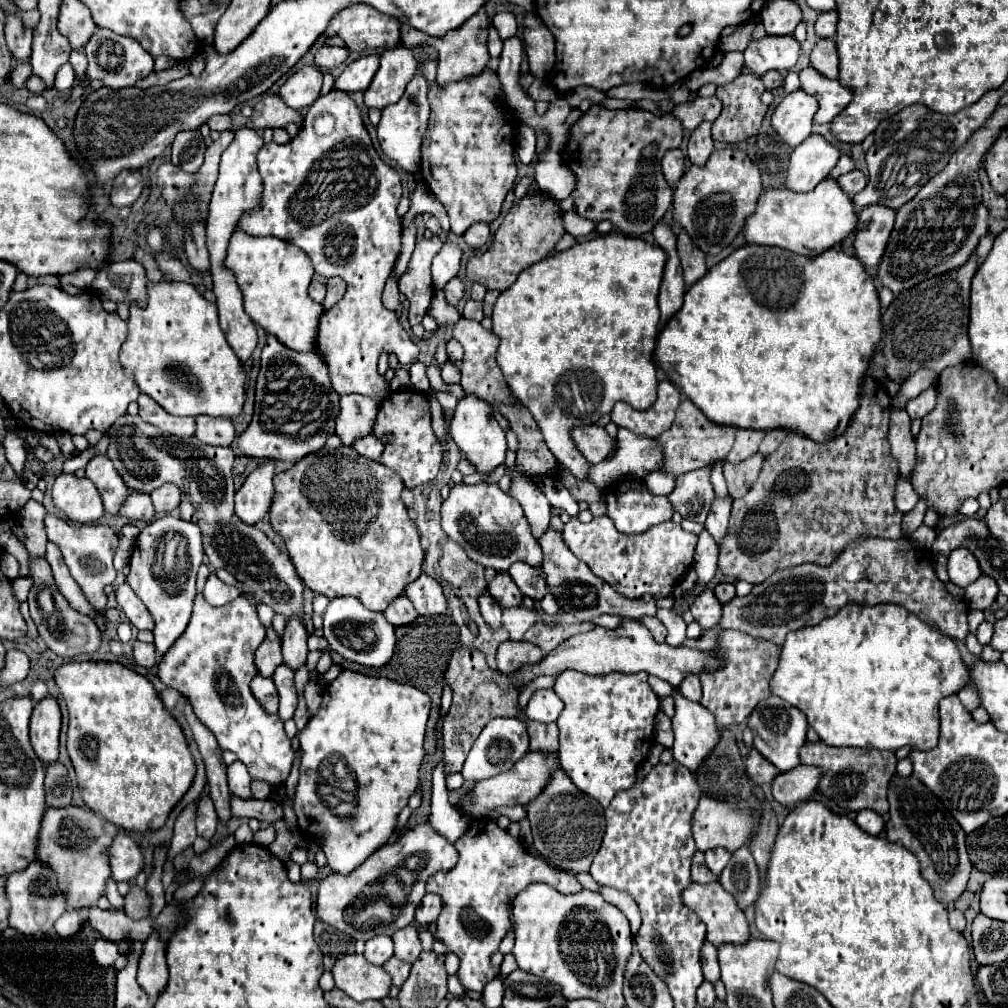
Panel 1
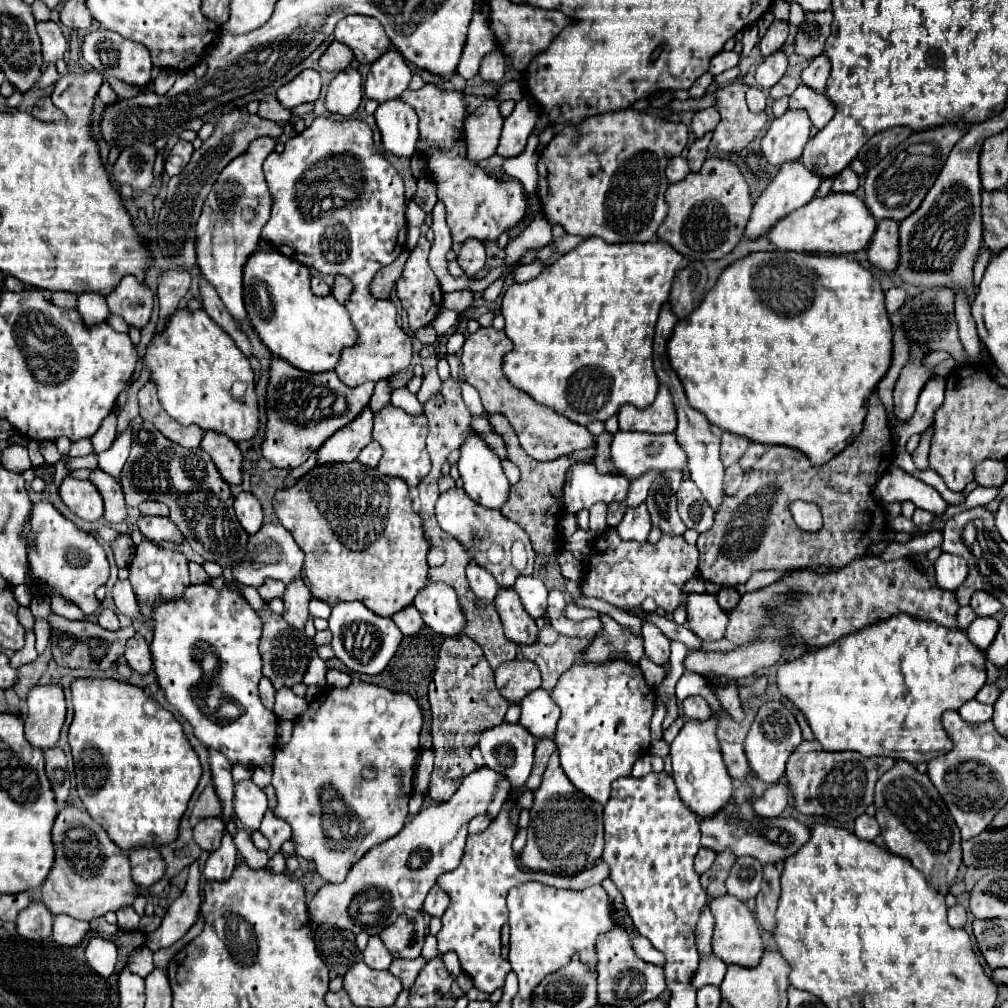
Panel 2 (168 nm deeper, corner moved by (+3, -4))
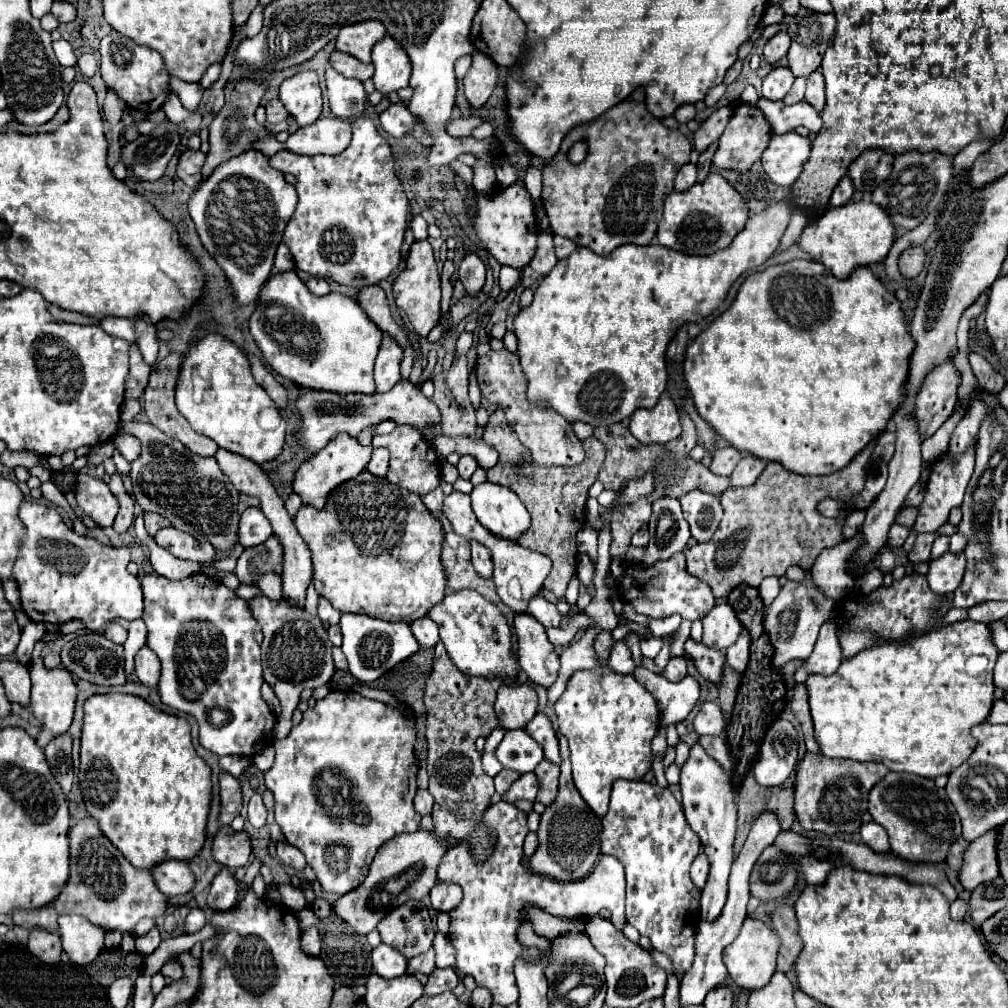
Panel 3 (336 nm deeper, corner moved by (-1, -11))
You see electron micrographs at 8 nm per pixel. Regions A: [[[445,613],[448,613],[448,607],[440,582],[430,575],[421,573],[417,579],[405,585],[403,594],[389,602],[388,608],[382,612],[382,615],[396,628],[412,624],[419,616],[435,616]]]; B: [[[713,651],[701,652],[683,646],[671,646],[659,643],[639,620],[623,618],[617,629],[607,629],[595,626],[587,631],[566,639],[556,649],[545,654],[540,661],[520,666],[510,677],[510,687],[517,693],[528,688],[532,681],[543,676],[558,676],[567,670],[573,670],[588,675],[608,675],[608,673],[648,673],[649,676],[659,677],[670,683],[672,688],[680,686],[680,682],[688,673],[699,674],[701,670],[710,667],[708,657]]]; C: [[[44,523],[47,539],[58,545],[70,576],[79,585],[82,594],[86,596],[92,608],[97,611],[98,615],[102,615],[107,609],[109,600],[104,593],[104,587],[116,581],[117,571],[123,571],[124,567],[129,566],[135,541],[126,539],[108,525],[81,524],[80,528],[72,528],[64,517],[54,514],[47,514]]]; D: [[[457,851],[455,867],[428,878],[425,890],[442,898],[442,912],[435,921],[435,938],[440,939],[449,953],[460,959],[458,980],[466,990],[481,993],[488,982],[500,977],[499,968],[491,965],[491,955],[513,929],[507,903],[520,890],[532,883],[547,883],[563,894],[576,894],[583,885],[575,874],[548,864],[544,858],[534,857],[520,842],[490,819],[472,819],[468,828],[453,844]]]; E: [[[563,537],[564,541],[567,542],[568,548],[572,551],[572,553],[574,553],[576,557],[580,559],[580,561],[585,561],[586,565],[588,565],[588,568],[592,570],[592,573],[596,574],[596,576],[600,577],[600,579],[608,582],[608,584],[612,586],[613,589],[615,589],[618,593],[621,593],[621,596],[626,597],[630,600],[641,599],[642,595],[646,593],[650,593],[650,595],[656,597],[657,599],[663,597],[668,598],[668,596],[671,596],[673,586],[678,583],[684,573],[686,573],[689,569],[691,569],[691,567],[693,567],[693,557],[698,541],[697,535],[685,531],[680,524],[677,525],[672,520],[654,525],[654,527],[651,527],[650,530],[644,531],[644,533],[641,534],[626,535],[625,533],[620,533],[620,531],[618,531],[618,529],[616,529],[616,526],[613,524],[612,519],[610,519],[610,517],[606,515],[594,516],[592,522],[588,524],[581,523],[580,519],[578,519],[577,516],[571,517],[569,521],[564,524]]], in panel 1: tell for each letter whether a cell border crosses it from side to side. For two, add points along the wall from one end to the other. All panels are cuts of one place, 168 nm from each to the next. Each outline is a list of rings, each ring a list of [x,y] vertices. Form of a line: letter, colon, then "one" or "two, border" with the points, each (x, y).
A: two, border (403, 593), (411, 602), (418, 616)
B: one
C: two, border (119, 534), (112, 559), (113, 566), (117, 570)
D: one
E: one

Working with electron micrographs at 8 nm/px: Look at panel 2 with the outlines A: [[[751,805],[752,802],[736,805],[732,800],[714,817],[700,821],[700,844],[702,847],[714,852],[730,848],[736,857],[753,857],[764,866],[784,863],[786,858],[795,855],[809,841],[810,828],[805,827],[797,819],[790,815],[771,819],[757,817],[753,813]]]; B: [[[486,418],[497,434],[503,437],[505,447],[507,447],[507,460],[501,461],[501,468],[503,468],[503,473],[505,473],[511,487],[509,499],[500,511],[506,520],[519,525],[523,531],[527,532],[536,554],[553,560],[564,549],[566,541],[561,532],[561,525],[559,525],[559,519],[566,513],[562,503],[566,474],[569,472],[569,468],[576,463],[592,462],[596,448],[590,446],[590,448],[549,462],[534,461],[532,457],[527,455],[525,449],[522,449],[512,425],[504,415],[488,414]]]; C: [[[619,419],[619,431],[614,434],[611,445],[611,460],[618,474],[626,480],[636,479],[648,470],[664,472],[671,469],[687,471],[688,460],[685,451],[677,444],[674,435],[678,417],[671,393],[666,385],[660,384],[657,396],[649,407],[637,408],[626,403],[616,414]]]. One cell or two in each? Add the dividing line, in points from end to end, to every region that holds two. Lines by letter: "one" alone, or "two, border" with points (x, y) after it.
A: one
B: two, border (507, 460), (510, 460), (520, 472), (519, 479), (511, 485)
C: two, border (619, 430), (646, 432), (673, 433)

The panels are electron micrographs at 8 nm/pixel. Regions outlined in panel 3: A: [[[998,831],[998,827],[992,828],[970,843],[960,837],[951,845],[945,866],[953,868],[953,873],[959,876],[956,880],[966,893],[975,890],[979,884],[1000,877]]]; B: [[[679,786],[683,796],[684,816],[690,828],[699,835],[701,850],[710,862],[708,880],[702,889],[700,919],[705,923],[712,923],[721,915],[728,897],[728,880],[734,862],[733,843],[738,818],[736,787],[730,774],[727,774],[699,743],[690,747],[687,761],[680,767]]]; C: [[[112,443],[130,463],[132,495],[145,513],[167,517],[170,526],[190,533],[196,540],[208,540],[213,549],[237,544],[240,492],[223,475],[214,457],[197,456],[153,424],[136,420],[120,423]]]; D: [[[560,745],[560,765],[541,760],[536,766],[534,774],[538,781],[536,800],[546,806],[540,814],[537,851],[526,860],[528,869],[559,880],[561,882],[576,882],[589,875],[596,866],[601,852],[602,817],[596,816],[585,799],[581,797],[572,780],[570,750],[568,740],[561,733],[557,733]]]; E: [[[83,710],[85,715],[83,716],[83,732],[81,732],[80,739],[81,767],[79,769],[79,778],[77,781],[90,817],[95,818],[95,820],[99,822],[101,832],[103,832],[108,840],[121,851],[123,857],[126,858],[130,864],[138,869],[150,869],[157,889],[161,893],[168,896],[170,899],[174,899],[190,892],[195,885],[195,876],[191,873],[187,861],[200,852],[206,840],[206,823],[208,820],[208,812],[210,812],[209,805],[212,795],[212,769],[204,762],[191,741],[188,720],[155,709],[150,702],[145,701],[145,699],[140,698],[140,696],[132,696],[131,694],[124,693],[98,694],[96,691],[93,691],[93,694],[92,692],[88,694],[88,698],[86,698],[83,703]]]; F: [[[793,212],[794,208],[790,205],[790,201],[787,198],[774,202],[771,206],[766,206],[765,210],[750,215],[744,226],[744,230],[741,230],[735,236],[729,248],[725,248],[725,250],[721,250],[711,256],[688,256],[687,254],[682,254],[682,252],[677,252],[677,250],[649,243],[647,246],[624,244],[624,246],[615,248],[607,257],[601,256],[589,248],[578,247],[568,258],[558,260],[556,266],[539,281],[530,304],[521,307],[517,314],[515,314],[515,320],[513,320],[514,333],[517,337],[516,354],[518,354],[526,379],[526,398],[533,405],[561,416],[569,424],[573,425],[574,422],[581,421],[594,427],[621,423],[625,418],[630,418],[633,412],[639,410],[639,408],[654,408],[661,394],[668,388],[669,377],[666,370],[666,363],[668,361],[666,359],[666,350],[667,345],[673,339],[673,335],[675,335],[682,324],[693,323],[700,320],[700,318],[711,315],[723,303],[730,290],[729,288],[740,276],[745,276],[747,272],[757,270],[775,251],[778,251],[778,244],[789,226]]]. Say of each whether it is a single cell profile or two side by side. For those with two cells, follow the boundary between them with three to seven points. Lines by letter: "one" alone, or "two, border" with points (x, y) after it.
A: two, border (970, 843), (961, 857), (961, 867), (956, 873)
B: one
C: two, border (119, 432), (132, 434), (139, 441), (139, 454), (130, 463)
D: two, border (560, 765), (557, 778), (557, 792), (554, 799), (546, 807)
E: two, border (186, 861), (173, 858), (164, 859), (153, 865), (150, 869)
F: one

